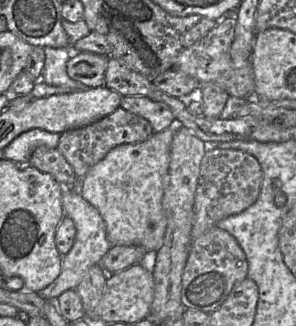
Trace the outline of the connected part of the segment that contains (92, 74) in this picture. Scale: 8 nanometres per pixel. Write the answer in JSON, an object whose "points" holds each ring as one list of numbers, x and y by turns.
{"points":[[74,52,66,64,67,74,75,81,91,88,105,86,107,57,91,52]]}

